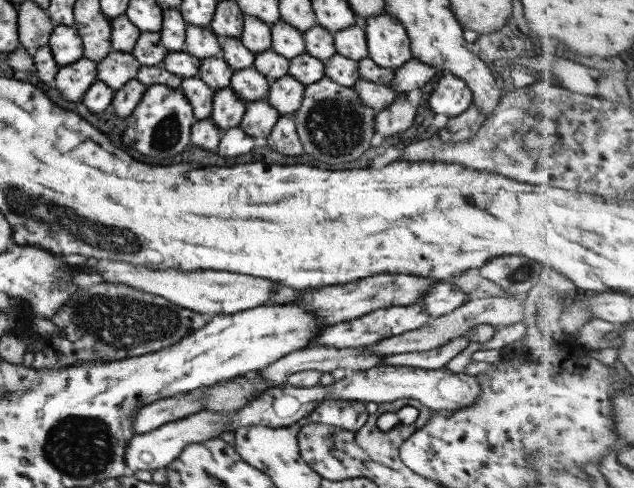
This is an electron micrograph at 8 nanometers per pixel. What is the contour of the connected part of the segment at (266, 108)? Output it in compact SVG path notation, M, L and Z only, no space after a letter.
M264 98L252 103L246 102L244 115L237 127L252 139L266 139L279 116L278 111L272 109Z

